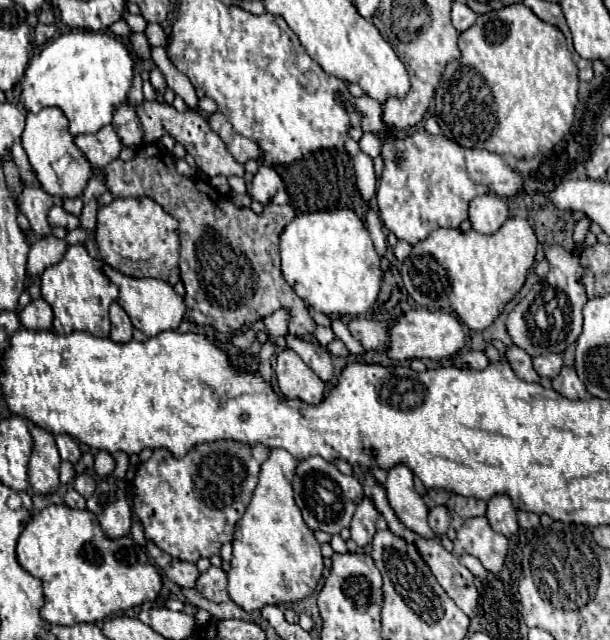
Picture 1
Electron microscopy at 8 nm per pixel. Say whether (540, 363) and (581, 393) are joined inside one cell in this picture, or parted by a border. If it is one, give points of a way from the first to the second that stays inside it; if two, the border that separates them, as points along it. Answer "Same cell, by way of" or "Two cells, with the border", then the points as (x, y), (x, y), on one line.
Two cells, with the border (550, 384), (551, 380), (555, 379), (560, 374), (560, 371), (564, 366)

